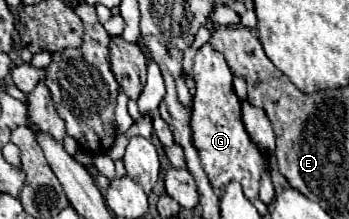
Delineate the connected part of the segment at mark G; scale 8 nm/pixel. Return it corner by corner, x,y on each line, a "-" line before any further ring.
204,43
196,57
194,57
194,77
196,77
196,95
192,99
192,139
194,147
198,149
202,167
212,183
216,195
224,193
224,187
230,181
238,181
244,189
244,195
250,201
258,199
258,185
268,169
268,155
258,149
250,135
244,129
242,115
240,115
240,99
234,93
232,79
234,73
230,71
224,55
216,51
210,43

